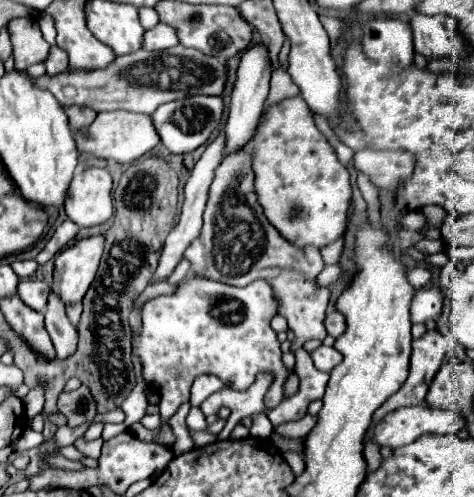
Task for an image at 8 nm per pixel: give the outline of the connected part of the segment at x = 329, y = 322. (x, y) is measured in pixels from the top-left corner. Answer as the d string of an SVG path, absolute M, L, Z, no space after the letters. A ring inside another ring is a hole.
M330 312L330 314L326 316L326 322L324 322L324 324L326 324L328 334L334 336L334 338L342 336L344 330L346 330L346 320L344 320L344 316L342 316L340 312Z

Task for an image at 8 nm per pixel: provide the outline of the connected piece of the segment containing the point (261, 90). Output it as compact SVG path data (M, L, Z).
M252 44L242 52L238 70L236 70L236 82L234 90L230 96L230 106L228 106L228 120L226 120L226 154L242 148L246 142L252 140L252 134L256 130L256 120L260 118L264 110L264 102L268 96L268 82L272 74L272 62L268 56L268 46L266 44Z

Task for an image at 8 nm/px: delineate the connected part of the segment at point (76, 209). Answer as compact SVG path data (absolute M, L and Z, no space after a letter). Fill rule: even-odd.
M86 168L70 182L64 210L82 228L104 224L114 214L112 176L106 168Z

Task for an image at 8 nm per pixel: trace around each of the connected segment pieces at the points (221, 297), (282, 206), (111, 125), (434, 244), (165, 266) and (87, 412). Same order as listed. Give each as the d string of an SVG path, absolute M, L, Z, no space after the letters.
M190 278L184 280L176 294L172 296L158 296L152 298L144 310L142 310L142 332L140 336L134 338L134 352L142 358L144 364L144 380L148 386L152 384L156 392L160 392L160 404L158 404L158 414L162 418L162 426L156 442L168 447L175 443L174 432L168 426L168 420L176 414L178 406L190 398L190 386L196 376L200 374L214 374L222 378L226 384L230 384L232 390L246 390L250 384L256 380L260 372L274 372L276 380L270 386L268 394L264 396L264 404L268 410L276 408L286 394L284 394L284 382L292 374L284 364L282 364L282 350L280 342L276 338L276 332L270 328L272 318L278 314L278 300L272 292L272 286L266 280L256 280L244 288L220 284L214 280L204 280L204 278Z
M294 96L268 108L252 144L256 194L272 226L300 248L324 248L338 240L346 230L346 210L352 198L350 176L316 128L306 102Z
M116 110L116 112L100 112L90 126L80 128L74 134L74 140L76 140L78 152L92 154L92 156L104 158L104 160L114 160L120 164L132 164L134 160L138 160L140 156L150 152L160 142L160 136L156 134L156 130L152 126L150 116Z
M422 238L420 242L416 242L414 246L416 250L420 250L422 254L436 254L440 250L446 250L446 244L442 240L428 240L428 238Z
M224 128L218 132L218 136L206 146L204 154L200 156L200 160L196 162L186 186L184 186L184 204L182 204L182 212L180 212L180 220L176 224L176 228L168 234L166 238L166 244L164 244L164 252L162 252L162 258L160 258L160 264L158 264L158 270L156 270L156 276L152 282L156 280L166 280L172 270L178 266L178 262L182 260L182 254L184 250L188 248L188 244L198 236L200 228L202 228L202 214L204 214L204 208L206 208L206 200L208 200L208 188L214 180L214 170L218 168L218 164L222 162L224 158Z
M82 384L74 392L62 392L58 396L58 412L66 416L66 426L70 428L92 422L96 416L96 402L92 400L88 386Z

